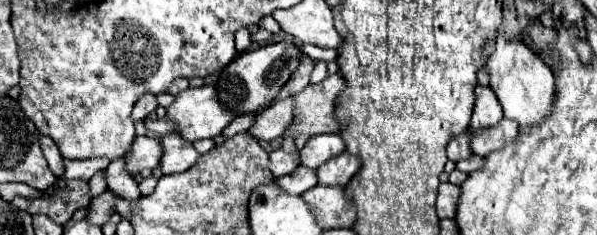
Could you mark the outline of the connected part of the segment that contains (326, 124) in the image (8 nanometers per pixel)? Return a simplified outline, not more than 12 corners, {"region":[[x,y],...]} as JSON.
{"region":[[343,75],[309,85],[295,99],[289,137],[341,133],[335,117]]}

